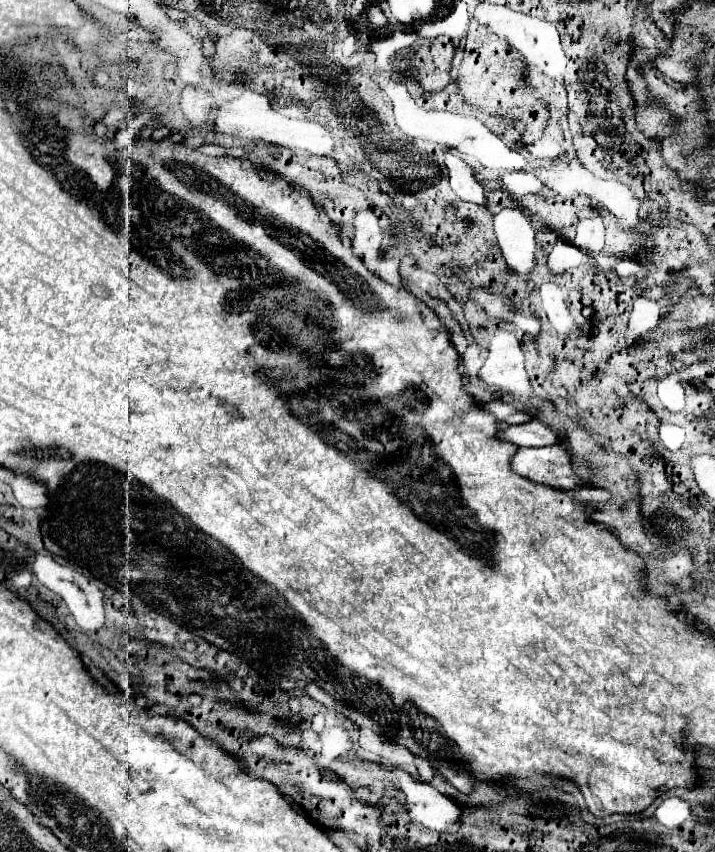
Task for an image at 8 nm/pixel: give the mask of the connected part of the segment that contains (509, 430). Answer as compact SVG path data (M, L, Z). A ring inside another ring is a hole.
M531 420L525 424L517 424L517 426L505 426L499 428L495 434L499 440L503 442L511 442L515 446L549 446L549 444L557 444L557 436L551 432L551 428L543 422Z

